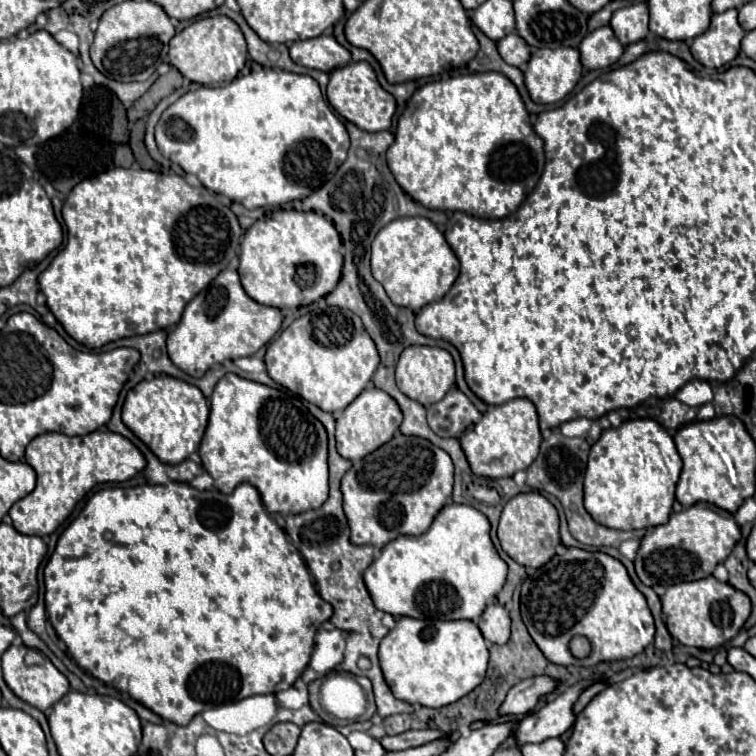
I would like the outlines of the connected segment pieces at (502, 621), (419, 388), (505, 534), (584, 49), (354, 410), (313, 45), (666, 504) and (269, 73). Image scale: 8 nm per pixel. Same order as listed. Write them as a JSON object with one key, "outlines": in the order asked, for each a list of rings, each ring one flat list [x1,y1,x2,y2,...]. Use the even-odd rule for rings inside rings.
{"outlines":[[[487,605,481,619,479,619,479,629,483,633,483,637,489,643,497,643,503,645,509,639,509,627,511,627,511,619,507,615,507,609,501,605]],[[407,347,397,363,397,387,411,399,429,407,443,399,443,395,455,383,455,365,453,357,439,347]],[[519,493,507,501,503,507,497,537,503,551,523,567,539,569,555,555,555,547,559,545,559,515,557,509,539,493],[549,539,551,547,543,547,543,541]],[[607,25,589,33,581,41,579,53,585,69,605,69,619,61,619,57,623,55,623,45,619,43,619,39,615,39,615,33]],[[369,387,361,391,359,397,337,419,335,439,337,439,339,455,349,461,363,459,371,451,379,449,383,443,387,443,393,437,393,433,399,429,401,421,403,421,403,413,399,405,385,391,377,387]],[[319,35,305,41,295,41,289,47,291,59,303,67,317,69,331,73,333,69,339,69,351,61,351,55,345,47,341,47,335,37]],[[653,419,625,421,621,427,611,427,595,441,589,451,585,471,585,509,601,525,611,529,647,529,667,523,675,501,675,485,681,473,681,457,671,435]],[[259,69,233,79,225,87,199,87,167,107,155,127,163,157,193,173,209,191,227,195,247,209,305,199,327,183,349,151,349,135,339,117,323,101,315,79,283,69]]]}

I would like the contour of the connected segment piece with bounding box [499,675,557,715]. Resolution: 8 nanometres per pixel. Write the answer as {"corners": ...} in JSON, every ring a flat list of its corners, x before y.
{"corners":[[545,675,523,679,507,693,505,701,499,707,499,715,525,715,527,711,537,707,541,695,551,693,555,687,557,683]]}

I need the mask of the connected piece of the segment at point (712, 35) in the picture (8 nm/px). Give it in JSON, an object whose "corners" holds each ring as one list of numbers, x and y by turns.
{"corners":[[735,9,713,15,709,29,691,41,691,55,701,65,719,69,737,57,743,35]]}

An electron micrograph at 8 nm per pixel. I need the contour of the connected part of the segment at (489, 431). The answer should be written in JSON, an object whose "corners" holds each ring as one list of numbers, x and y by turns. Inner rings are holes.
{"corners":[[513,399,503,405,489,407,483,413,483,419,468,428,459,441,475,475,491,479,513,477,517,471,527,469,539,453,541,433,535,405,529,399]]}

